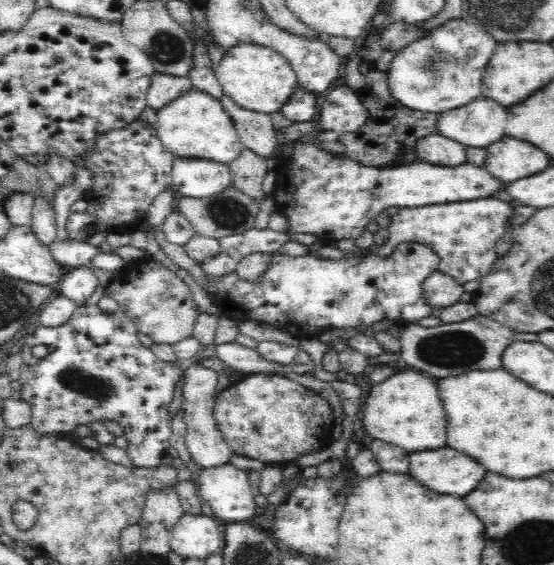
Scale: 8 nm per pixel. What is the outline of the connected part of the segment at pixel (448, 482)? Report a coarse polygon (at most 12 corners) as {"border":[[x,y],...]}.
{"border":[[451,448],[411,454],[409,474],[439,494],[469,494],[483,466]]}

